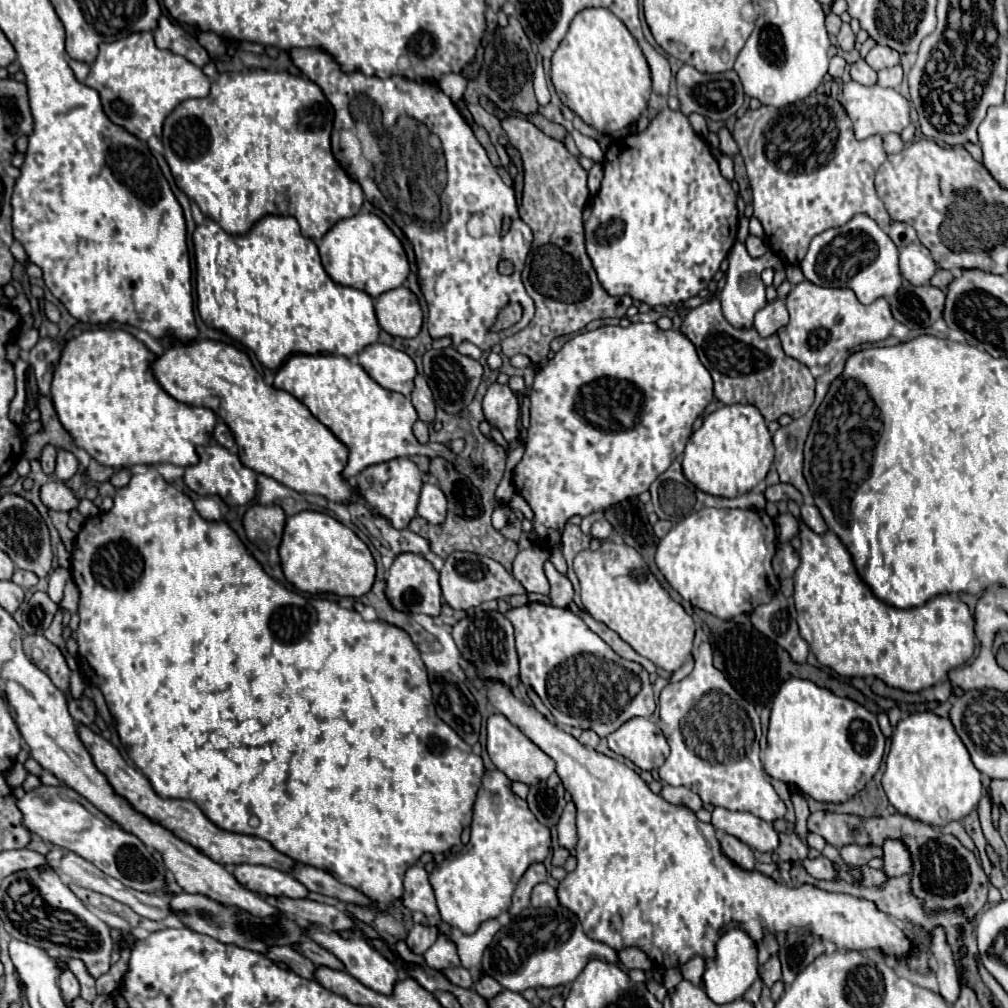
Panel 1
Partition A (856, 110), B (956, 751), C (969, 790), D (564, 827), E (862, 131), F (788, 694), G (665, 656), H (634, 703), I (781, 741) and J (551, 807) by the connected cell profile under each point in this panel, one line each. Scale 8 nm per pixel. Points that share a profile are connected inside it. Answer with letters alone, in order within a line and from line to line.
A E
B C
D
F I
G
H
J

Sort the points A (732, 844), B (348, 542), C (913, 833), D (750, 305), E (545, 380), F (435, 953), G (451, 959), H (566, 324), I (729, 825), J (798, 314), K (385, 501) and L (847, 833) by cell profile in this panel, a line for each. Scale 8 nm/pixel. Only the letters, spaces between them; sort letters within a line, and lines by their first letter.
A
B
C L
D
E
F G
H
I
J
K

